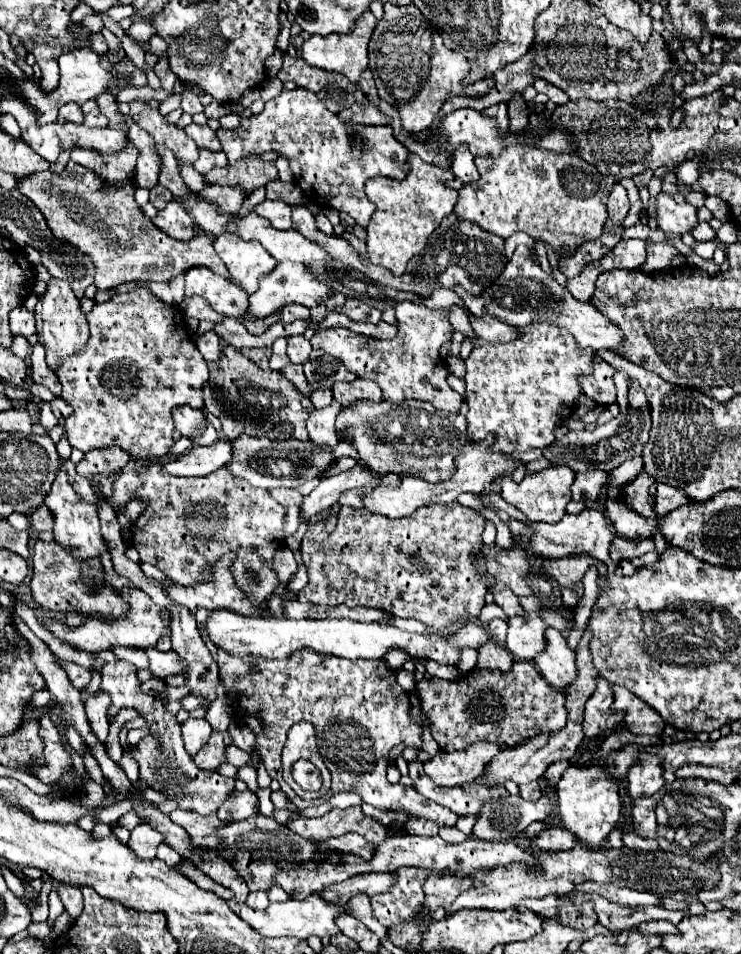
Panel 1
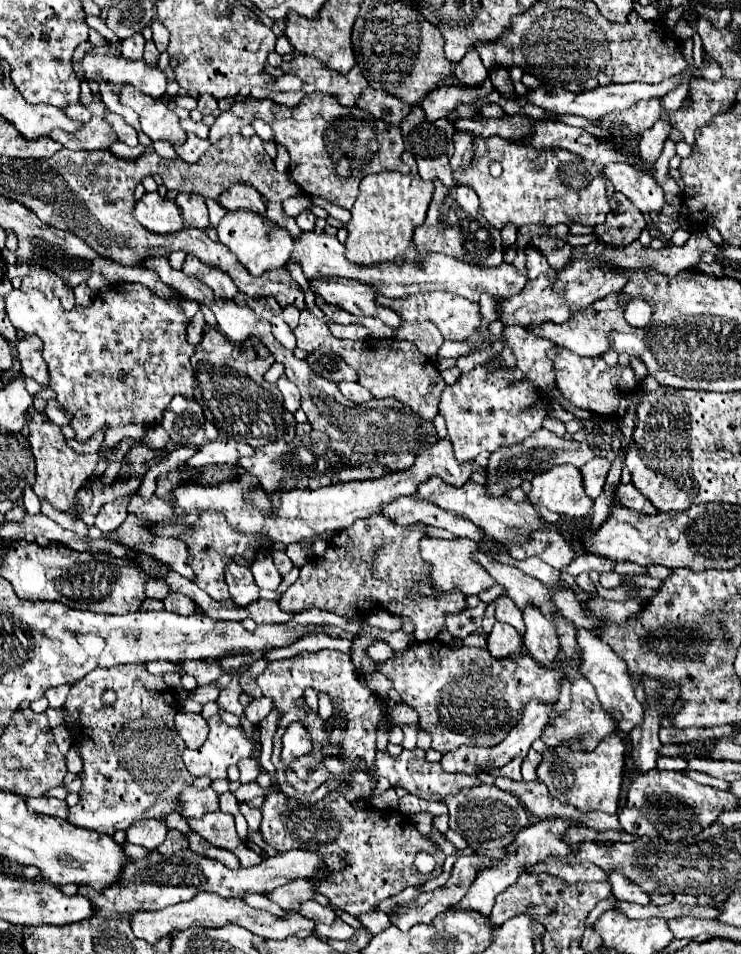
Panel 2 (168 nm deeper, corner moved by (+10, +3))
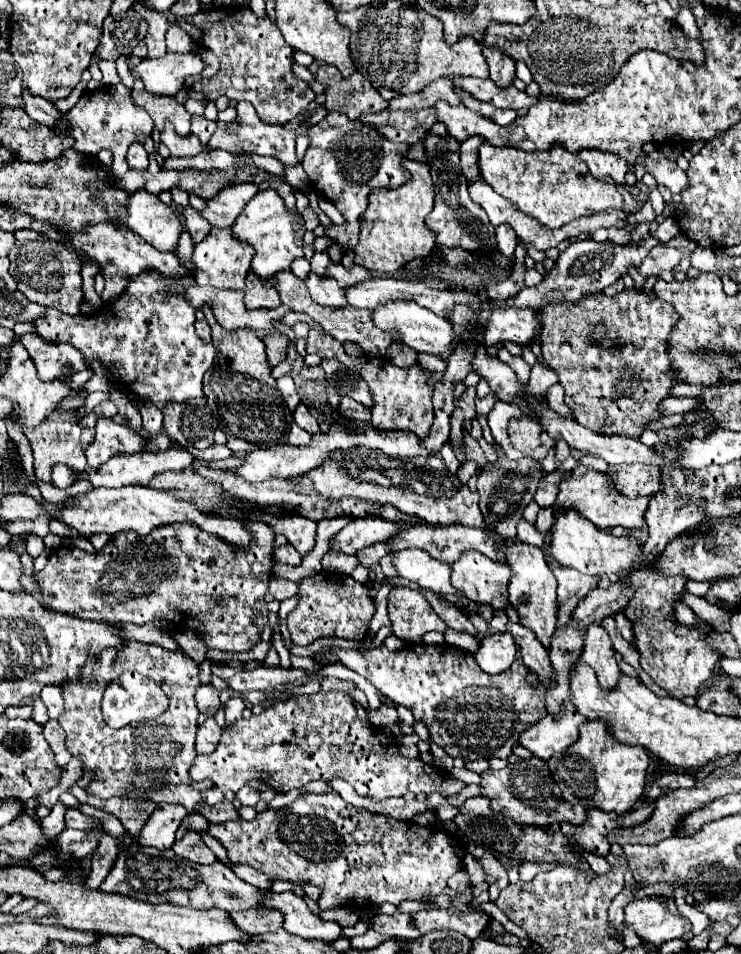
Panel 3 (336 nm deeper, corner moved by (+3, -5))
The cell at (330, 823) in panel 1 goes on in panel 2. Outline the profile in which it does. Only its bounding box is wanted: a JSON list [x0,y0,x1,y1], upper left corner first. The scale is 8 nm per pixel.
[262,792,442,916]

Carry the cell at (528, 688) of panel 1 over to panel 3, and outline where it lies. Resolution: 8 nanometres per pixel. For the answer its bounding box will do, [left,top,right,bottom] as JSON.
[313,644,547,762]

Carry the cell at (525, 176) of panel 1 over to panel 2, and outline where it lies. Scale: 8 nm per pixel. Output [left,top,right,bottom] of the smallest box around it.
[454,136,608,230]

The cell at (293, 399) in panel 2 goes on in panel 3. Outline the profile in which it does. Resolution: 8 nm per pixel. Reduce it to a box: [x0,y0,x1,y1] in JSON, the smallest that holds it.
[293,404,319,434]

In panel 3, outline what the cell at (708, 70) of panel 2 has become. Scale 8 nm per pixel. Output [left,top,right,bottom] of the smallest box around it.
[677,6,697,38]

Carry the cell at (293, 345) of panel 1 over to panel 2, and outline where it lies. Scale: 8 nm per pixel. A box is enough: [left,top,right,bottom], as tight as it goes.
[272,314,296,350]

